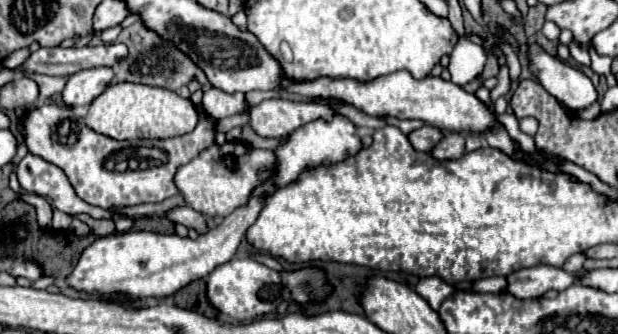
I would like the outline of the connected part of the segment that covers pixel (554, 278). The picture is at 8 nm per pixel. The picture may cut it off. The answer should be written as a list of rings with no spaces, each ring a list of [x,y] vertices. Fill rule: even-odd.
[[[553,266],[521,268],[507,276],[507,292],[517,298],[539,298],[549,290],[565,290],[575,282],[575,276]]]

